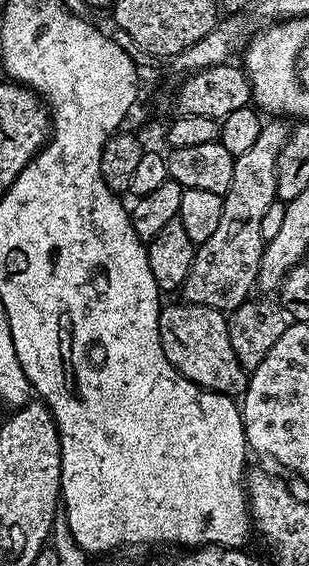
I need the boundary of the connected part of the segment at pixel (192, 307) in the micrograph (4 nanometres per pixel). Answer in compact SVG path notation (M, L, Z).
M176 301L162 306L161 316L157 322L159 341L167 361L183 377L191 380L196 387L206 387L208 391L218 391L224 395L241 397L249 383L245 367L239 365L235 349L231 349L226 312L216 311L214 307L204 307L194 303Z

